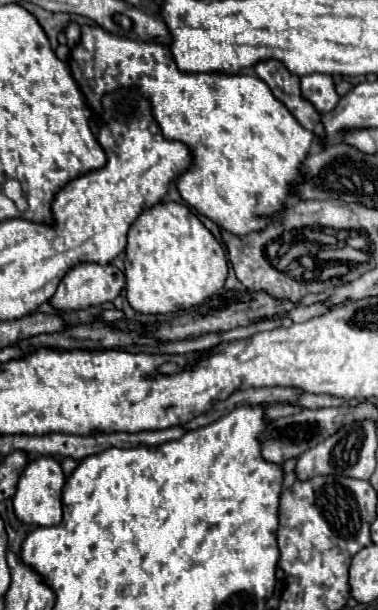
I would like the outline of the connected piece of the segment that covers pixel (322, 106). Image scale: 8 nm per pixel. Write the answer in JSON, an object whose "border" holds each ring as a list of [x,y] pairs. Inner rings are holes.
{"border":[[[322,73],[304,75],[302,81],[300,81],[300,93],[322,115],[330,113],[340,101],[340,95],[334,89],[332,77],[330,75],[322,75]]]}

